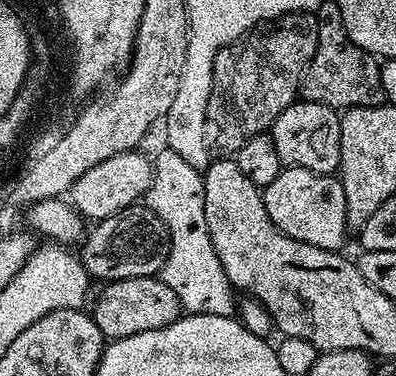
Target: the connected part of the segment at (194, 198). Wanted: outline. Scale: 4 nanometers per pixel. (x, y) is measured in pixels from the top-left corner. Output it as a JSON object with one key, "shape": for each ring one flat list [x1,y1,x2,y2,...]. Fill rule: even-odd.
{"shape":[[161,147,152,162,153,182,143,196,144,204,169,229,169,254,159,274,161,281,175,291,186,314,234,316,238,312,238,298,232,283,211,247,205,214,205,179,202,170,191,167,183,155,168,147]]}

